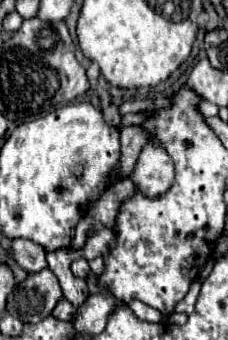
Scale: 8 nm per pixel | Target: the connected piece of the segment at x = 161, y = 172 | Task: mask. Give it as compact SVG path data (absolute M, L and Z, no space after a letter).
M146 144L136 162L132 182L150 198L162 194L174 182L174 164L164 148L156 144Z

